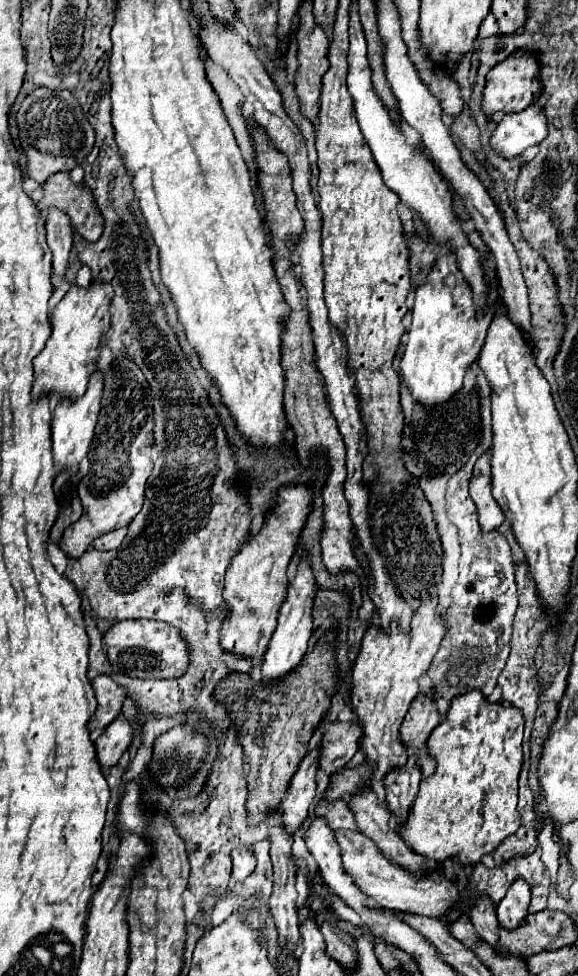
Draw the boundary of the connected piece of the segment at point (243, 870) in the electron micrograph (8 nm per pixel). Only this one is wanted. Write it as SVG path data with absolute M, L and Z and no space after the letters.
M240 846L240 848L232 850L232 862L234 862L232 880L236 880L236 882L242 882L256 868L256 858L254 858L252 850L246 848L246 846Z

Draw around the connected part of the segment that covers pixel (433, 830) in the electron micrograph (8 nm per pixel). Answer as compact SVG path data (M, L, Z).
M466 692L462 696L456 696L452 700L452 706L446 714L446 718L436 726L436 730L430 734L428 738L428 752L436 758L438 766L436 766L436 772L422 780L420 782L420 792L418 792L418 798L410 804L410 810L408 810L408 818L400 824L400 836L406 840L406 844L420 856L428 858L428 860L434 860L438 864L442 864L444 860L448 858L458 858L460 864L478 864L480 858L484 854L490 854L506 836L514 834L518 828L520 828L520 814L516 812L516 802L518 802L518 774L520 774L520 768L522 768L522 728L524 728L524 718L522 718L522 712L514 706L506 706L506 704L492 704L488 702L482 692Z

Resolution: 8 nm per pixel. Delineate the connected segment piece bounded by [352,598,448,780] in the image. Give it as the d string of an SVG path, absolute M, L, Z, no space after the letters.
M436 598L420 600L408 634L398 628L398 622L392 622L388 630L372 624L362 638L360 654L352 668L352 710L364 728L360 748L366 760L378 764L374 780L382 780L390 768L404 764L408 758L406 748L400 744L400 724L418 692L418 678L430 668L448 626L444 614L436 614L436 606Z

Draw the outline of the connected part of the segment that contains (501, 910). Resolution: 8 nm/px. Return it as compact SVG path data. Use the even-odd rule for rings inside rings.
M516 880L508 888L504 900L496 906L500 926L506 930L518 928L528 916L528 904L530 904L530 888L524 880Z

